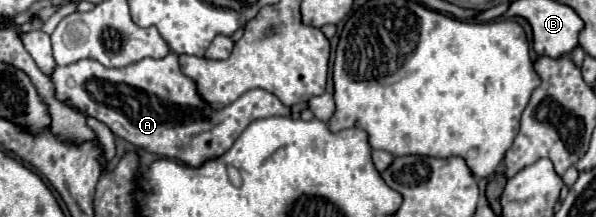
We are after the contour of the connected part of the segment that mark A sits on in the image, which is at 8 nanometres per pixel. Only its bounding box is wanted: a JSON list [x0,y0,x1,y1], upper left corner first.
[49,52,289,168]

